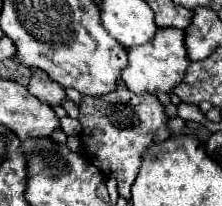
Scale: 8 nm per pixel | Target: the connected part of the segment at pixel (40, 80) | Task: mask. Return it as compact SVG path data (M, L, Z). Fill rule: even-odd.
M36 71L28 83L28 91L38 97L42 103L48 103L50 107L54 105L62 105L66 101L66 93L62 85L56 85L54 81L50 81L46 77L46 73Z

